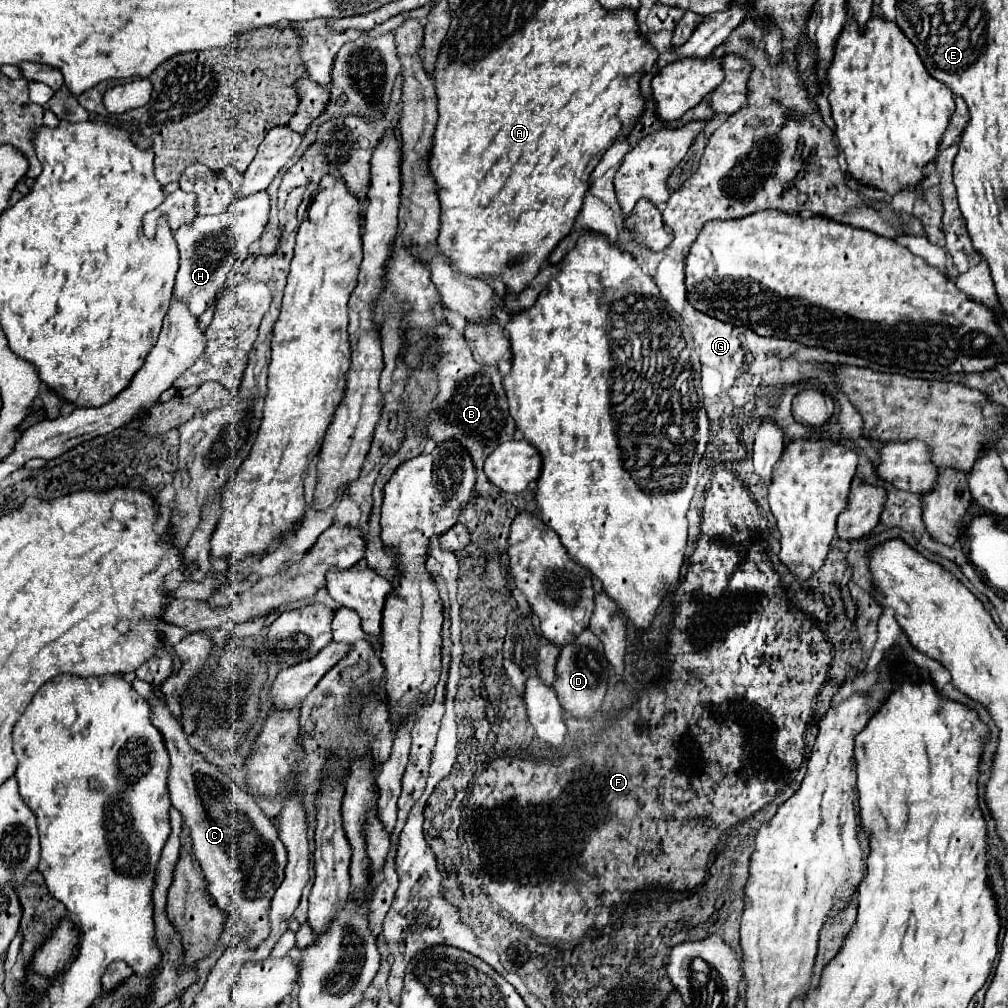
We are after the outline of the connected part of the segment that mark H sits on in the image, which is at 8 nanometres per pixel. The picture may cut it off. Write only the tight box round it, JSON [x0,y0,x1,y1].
[175,189,271,315]

